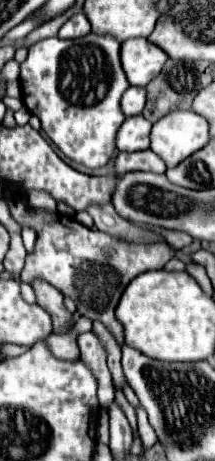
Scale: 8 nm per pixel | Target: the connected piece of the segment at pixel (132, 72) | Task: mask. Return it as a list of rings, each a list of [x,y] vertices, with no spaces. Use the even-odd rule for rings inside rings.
[[[127,39],[121,43],[121,65],[127,81],[135,87],[145,87],[159,75],[167,55],[147,39]]]

